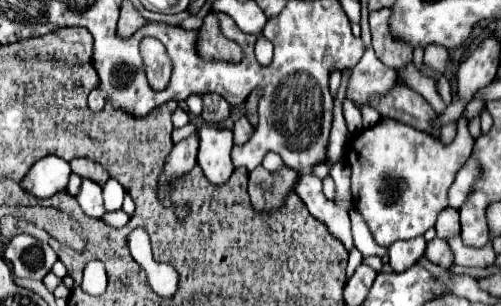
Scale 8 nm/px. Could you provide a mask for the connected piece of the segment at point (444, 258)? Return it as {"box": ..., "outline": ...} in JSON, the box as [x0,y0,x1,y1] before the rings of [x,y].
{"box":[424,238,454,268],"outline":[[[434,238],[432,242],[428,242],[426,244],[426,254],[424,254],[430,262],[434,262],[434,264],[440,264],[440,266],[444,266],[444,268],[448,268],[454,260],[452,260],[452,252],[450,252],[450,246],[444,242],[444,240],[440,240],[440,238]]]}

